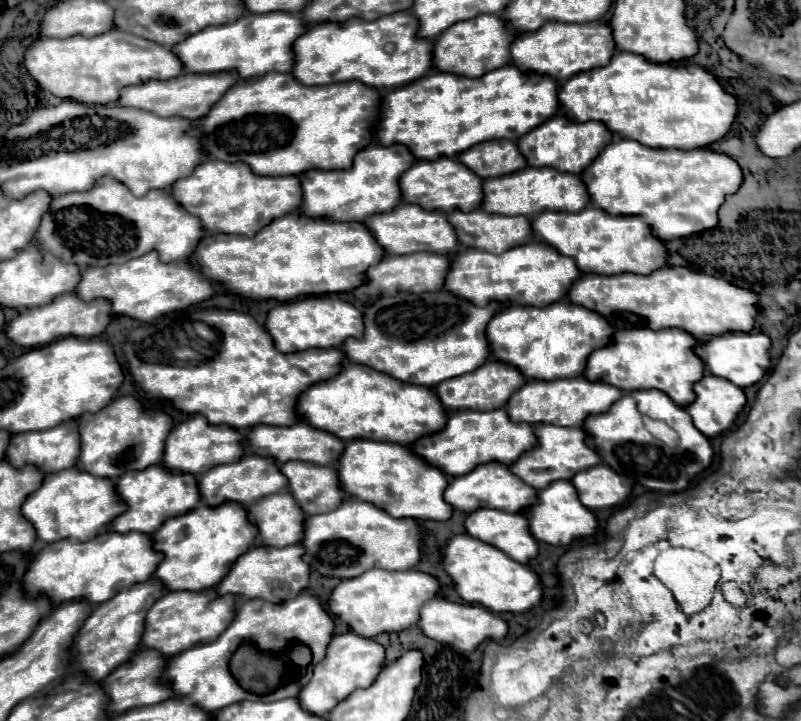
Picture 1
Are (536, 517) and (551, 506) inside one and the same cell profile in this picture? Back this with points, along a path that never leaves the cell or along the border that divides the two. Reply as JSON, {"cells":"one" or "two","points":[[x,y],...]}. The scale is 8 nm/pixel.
{"cells":"one","points":[[543,513]]}

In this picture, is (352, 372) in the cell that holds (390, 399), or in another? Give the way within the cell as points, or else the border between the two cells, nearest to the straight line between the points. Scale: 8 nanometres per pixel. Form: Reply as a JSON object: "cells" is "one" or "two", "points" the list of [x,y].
{"cells":"one","points":[[385,398],[361,401],[357,382]]}

